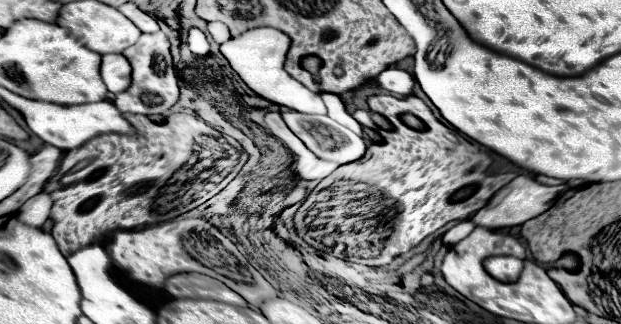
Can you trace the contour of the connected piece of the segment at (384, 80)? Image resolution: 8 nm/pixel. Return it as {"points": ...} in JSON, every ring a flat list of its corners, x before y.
{"points":[[387,68,375,80,379,82,381,88,401,96,411,96,415,90,415,76,401,68]]}

